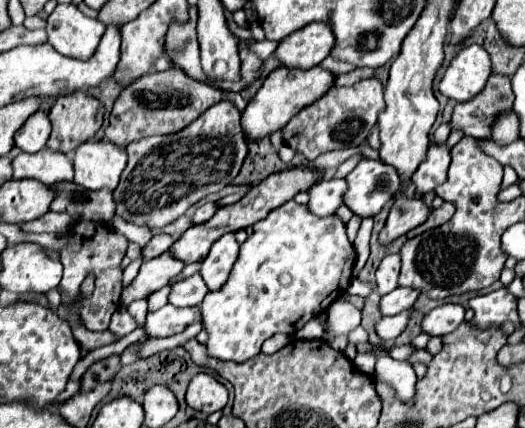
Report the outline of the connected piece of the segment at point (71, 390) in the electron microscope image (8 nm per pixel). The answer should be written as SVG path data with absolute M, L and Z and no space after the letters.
M69 380L68 384L66 385L66 390L64 390L64 392L62 392L62 394L60 394L58 398L55 398L52 404L60 404L60 402L65 402L66 400L76 395L79 390L80 390L80 380L78 381Z

